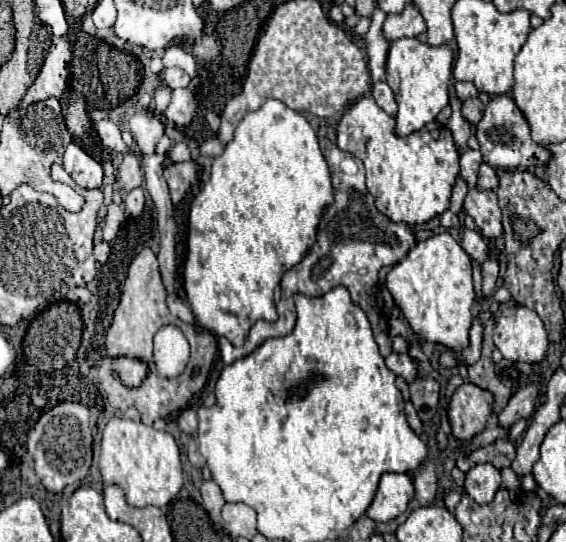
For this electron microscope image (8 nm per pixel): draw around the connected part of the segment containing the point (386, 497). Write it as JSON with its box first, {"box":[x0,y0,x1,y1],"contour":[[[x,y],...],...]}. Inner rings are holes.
{"box":[366,473,414,523],"contour":[[[384,473],[380,477],[380,485],[374,501],[370,503],[366,515],[372,521],[386,523],[398,515],[402,515],[414,495],[414,485],[410,475],[406,473]]]}

